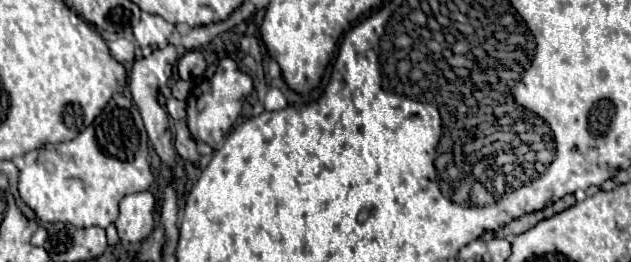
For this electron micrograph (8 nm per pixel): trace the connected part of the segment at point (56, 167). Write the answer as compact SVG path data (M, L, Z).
M123 92L113 94L103 112L77 138L59 144L45 144L25 154L25 168L19 176L19 194L43 222L69 222L77 228L107 228L119 216L119 202L127 194L143 192L151 186L153 174L149 166L149 144L143 120L133 100Z

